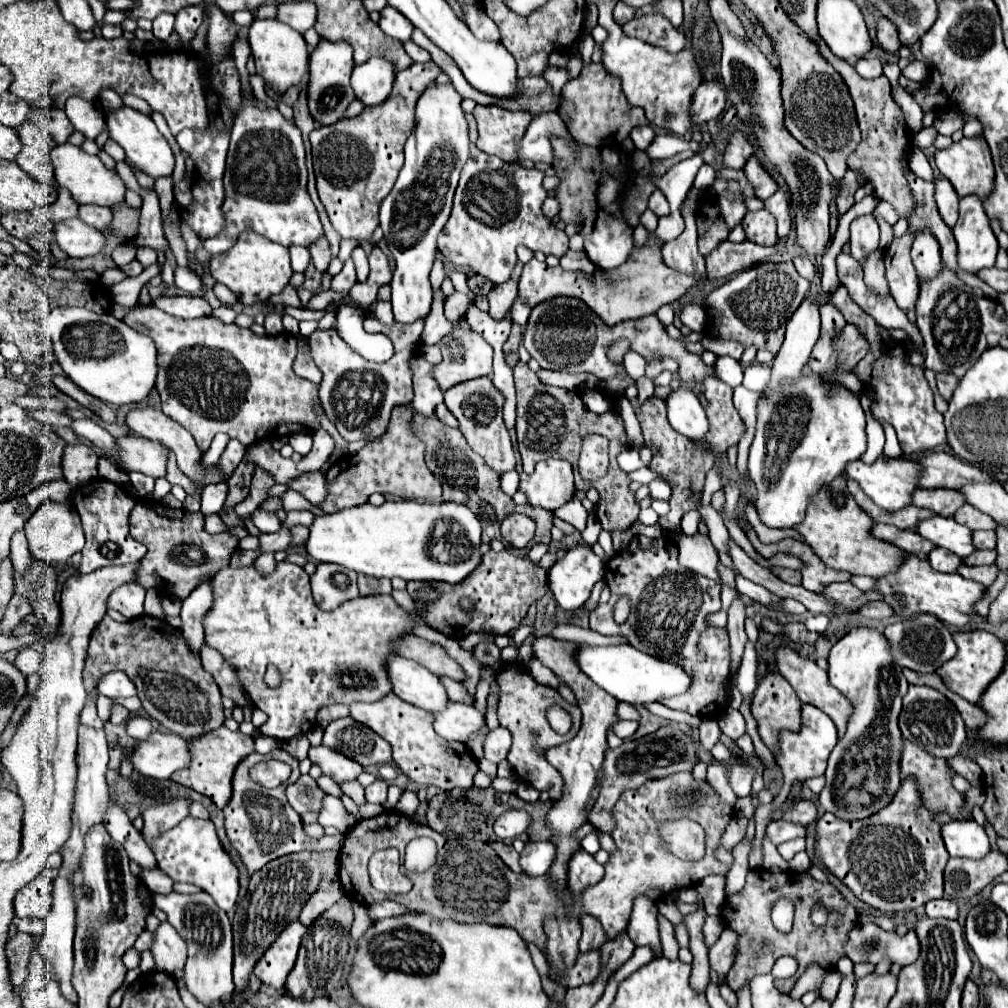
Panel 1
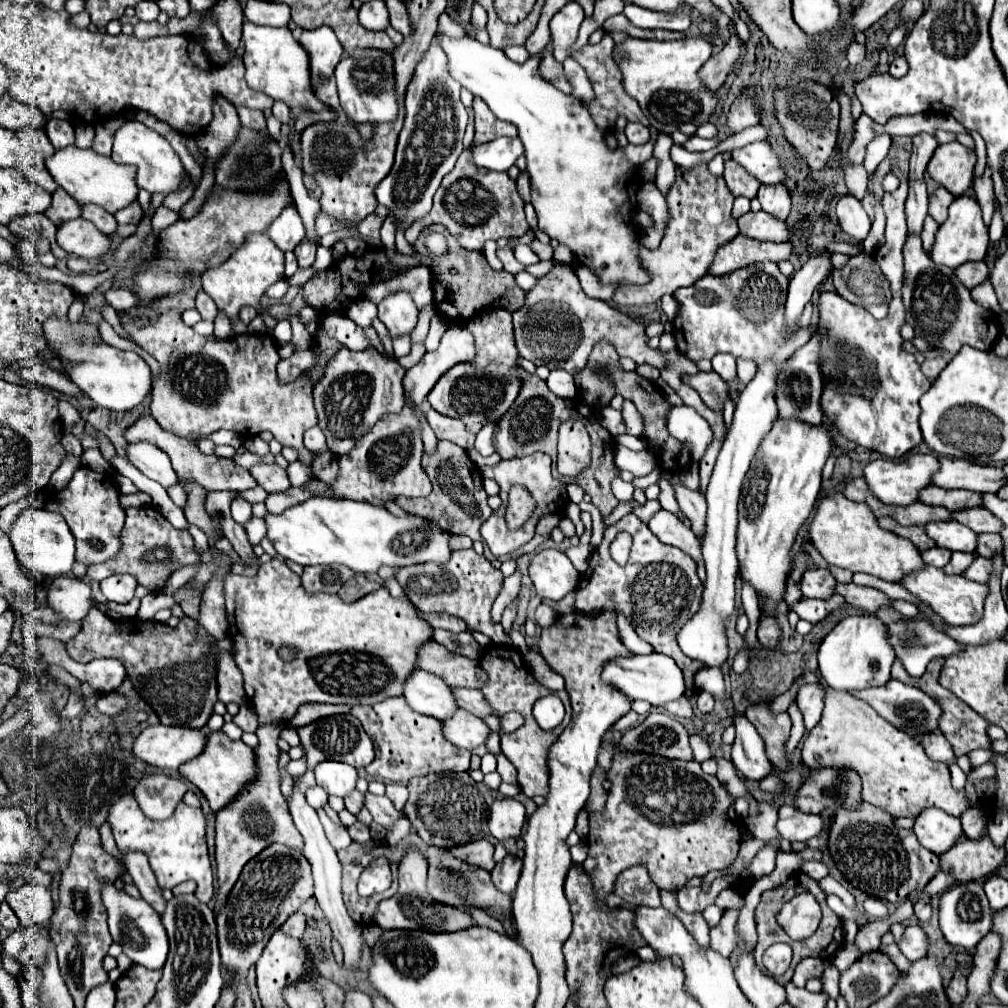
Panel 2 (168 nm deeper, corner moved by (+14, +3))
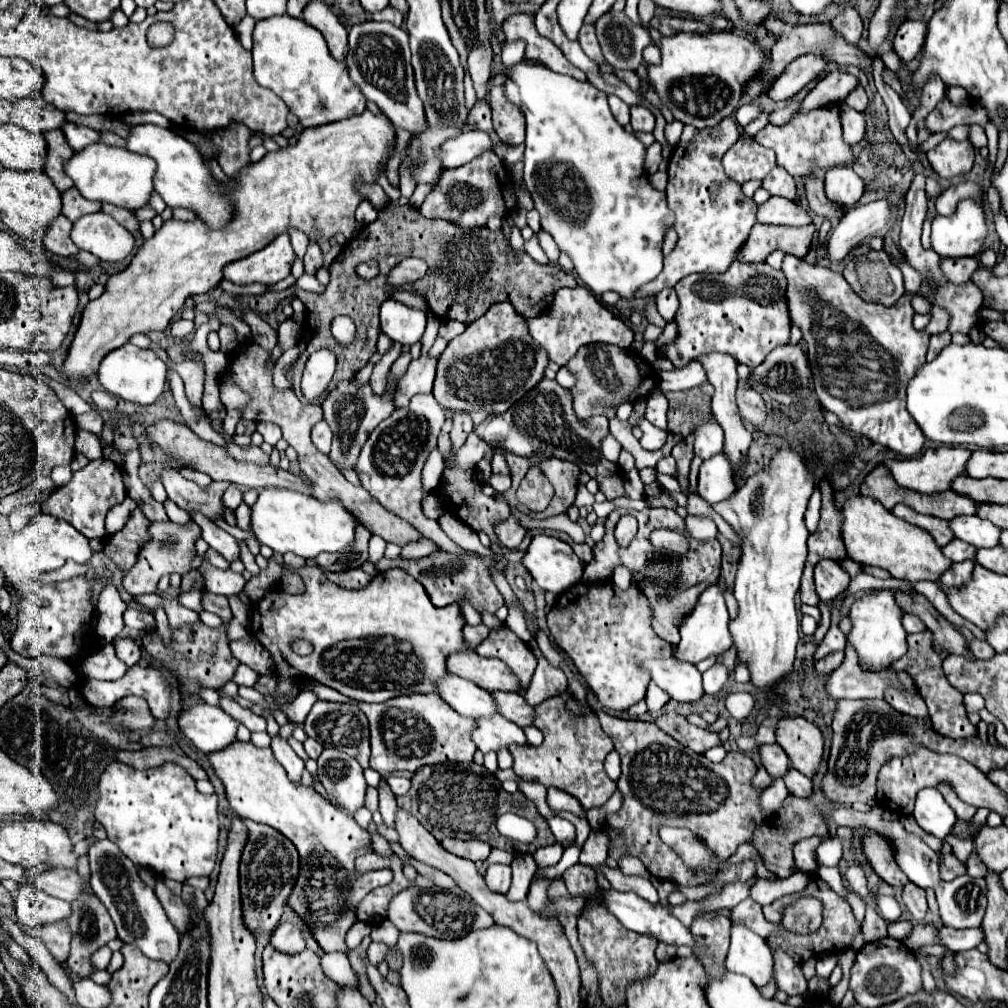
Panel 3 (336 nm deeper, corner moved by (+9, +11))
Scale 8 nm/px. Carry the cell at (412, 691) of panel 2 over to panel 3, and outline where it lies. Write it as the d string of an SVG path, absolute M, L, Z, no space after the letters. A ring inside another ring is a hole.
M454 674L438 680L438 696L442 696L442 700L446 700L458 714L468 718L498 714L496 702L488 690Z

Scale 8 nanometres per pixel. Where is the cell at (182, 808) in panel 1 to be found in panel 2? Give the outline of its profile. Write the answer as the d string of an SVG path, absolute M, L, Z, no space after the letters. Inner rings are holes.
M153 774L145 776L137 784L135 798L149 820L167 820L183 800L185 792L187 786L183 780L175 780L165 774Z

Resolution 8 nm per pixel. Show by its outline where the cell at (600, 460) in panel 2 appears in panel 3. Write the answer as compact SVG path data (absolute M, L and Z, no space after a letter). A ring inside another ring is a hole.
M544 378L536 388L532 388L522 400L510 406L506 414L492 414L474 432L492 448L504 448L518 456L556 456L562 460L570 460L580 466L582 472L588 472L590 478L598 480L600 490L606 498L624 496L624 476L618 464L608 462L600 452L600 440L608 434L608 418L596 416L578 420L572 410L570 390L562 388L556 380ZM568 426L568 428L566 428Z

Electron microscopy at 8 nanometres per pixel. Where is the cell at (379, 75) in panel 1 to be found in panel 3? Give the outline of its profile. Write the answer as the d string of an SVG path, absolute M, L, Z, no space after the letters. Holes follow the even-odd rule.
M366 20L350 28L348 40L350 40L350 50L346 56L346 64L354 84L362 90L366 100L376 102L378 108L392 120L394 126L408 130L412 136L424 132L428 128L428 122L422 100L418 98L414 86L408 32L390 22L378 24L374 20Z

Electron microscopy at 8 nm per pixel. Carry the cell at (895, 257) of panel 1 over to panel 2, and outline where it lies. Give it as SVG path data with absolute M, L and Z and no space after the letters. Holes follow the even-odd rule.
M895 166L891 172L900 180L900 184L895 192L883 196L883 210L887 214L885 244L873 252L873 258L893 294L889 316L876 320L864 308L851 304L835 292L823 292L817 306L819 318L829 330L827 340L821 344L821 370L827 378L825 392L821 396L823 414L847 440L883 456L901 458L923 440L919 428L919 398L929 390L929 380L919 370L915 356L903 352L901 348L903 338L899 328L905 322L905 307L901 297L904 280L901 250L907 240L903 206L908 196L908 177L902 175Z

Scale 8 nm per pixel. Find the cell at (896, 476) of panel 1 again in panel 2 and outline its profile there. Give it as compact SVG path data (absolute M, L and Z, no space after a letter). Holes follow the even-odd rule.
M911 454L907 458L899 460L873 460L863 468L863 478L871 490L871 494L881 500L883 504L897 504L897 506L907 506L917 500L917 494L921 488L929 486L931 476L939 468L939 460L933 454Z

